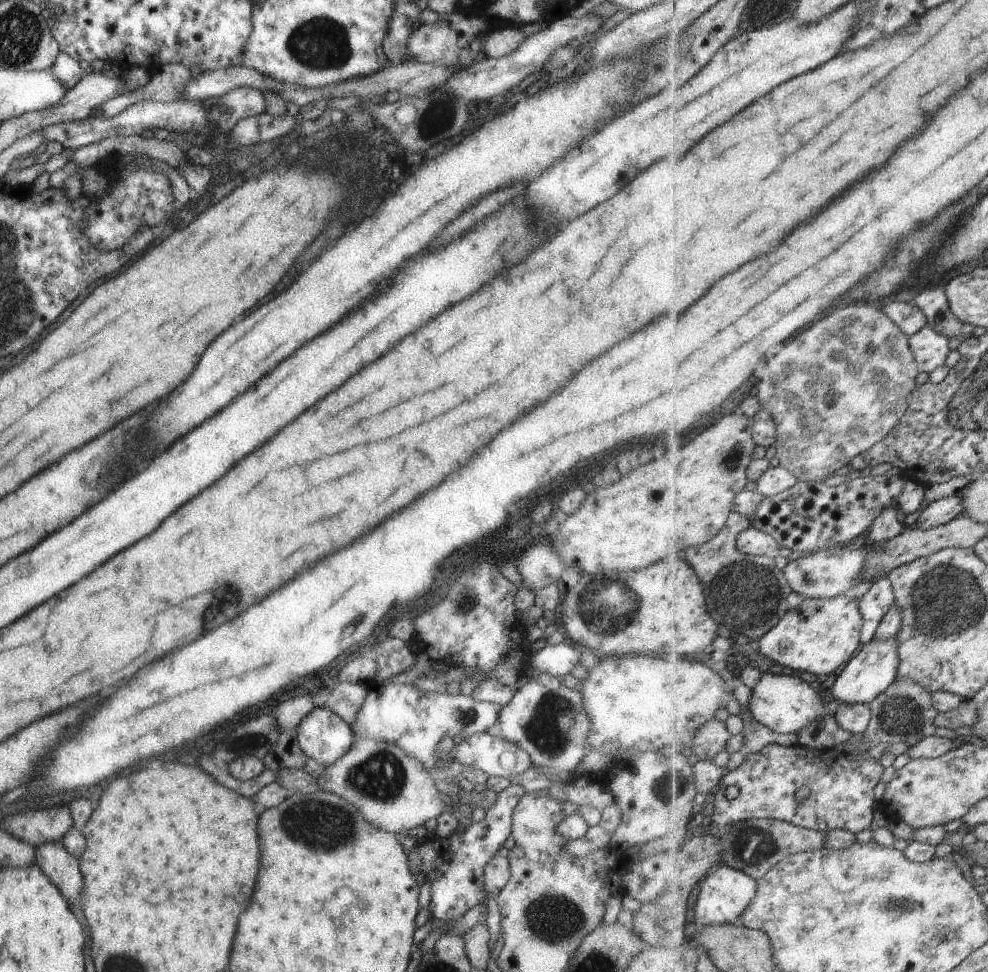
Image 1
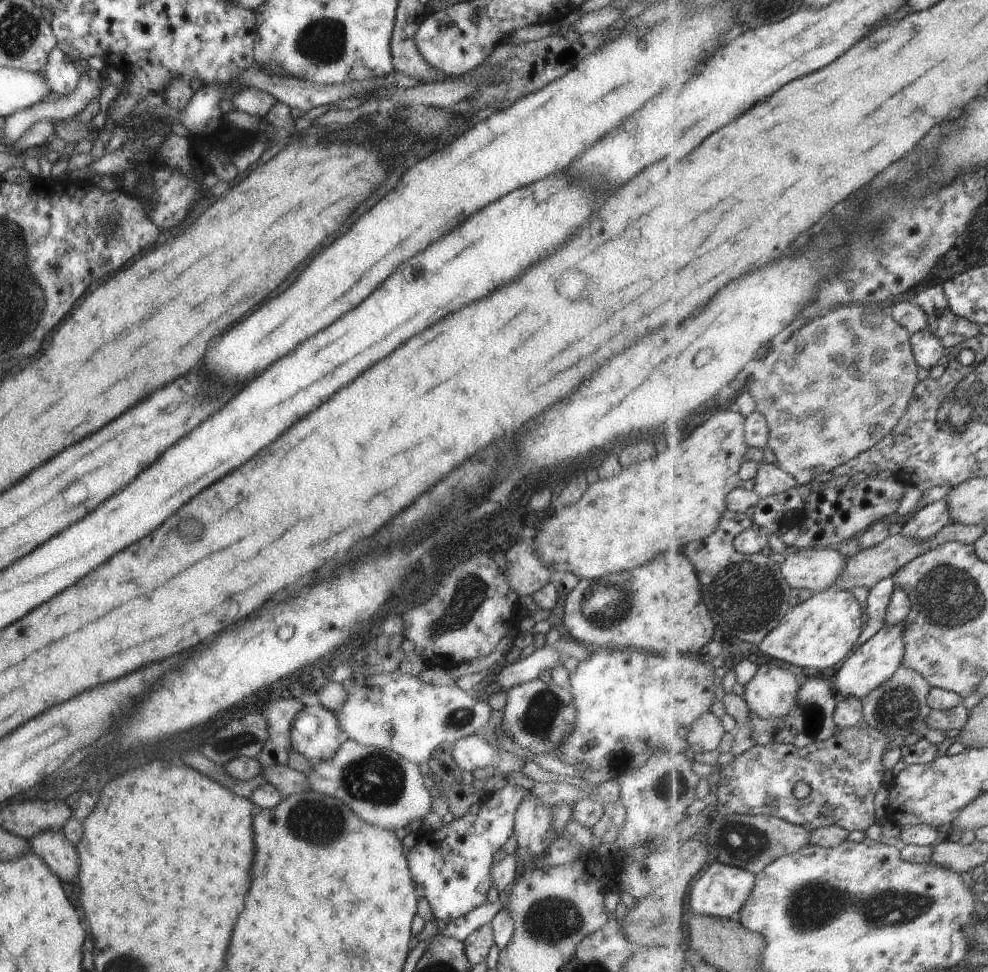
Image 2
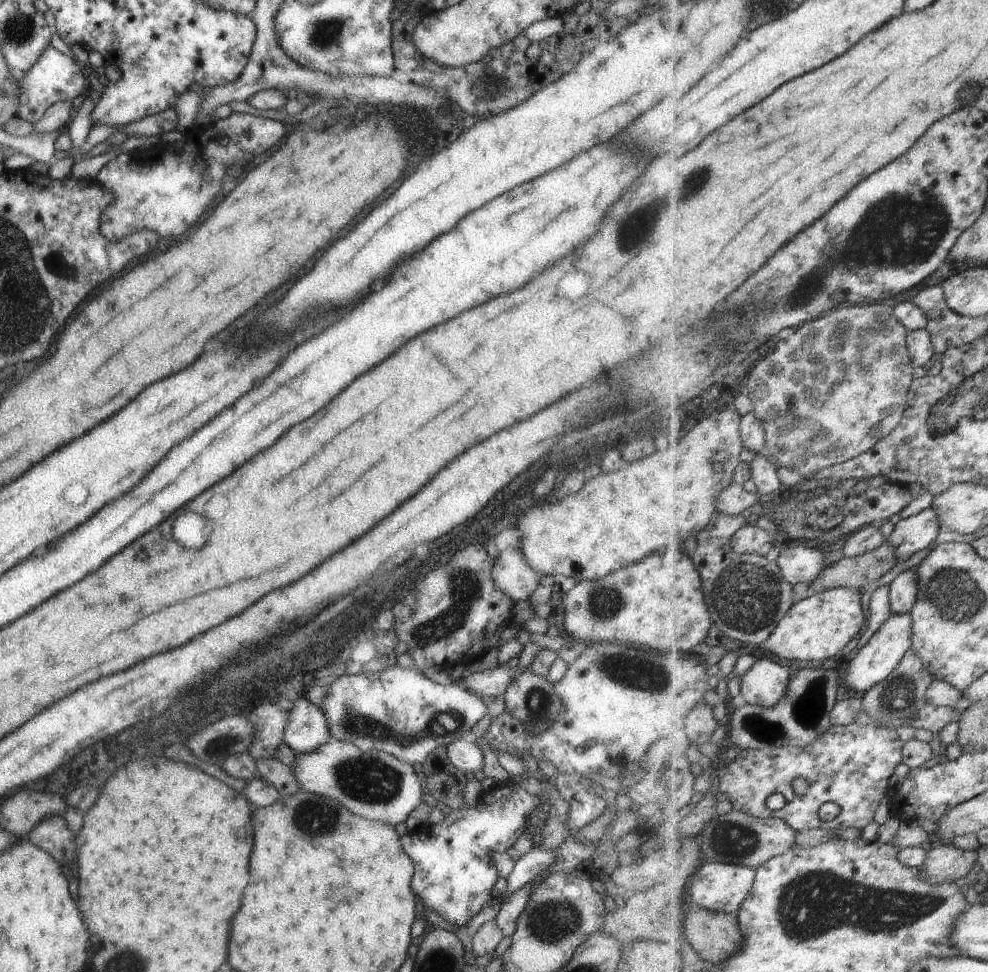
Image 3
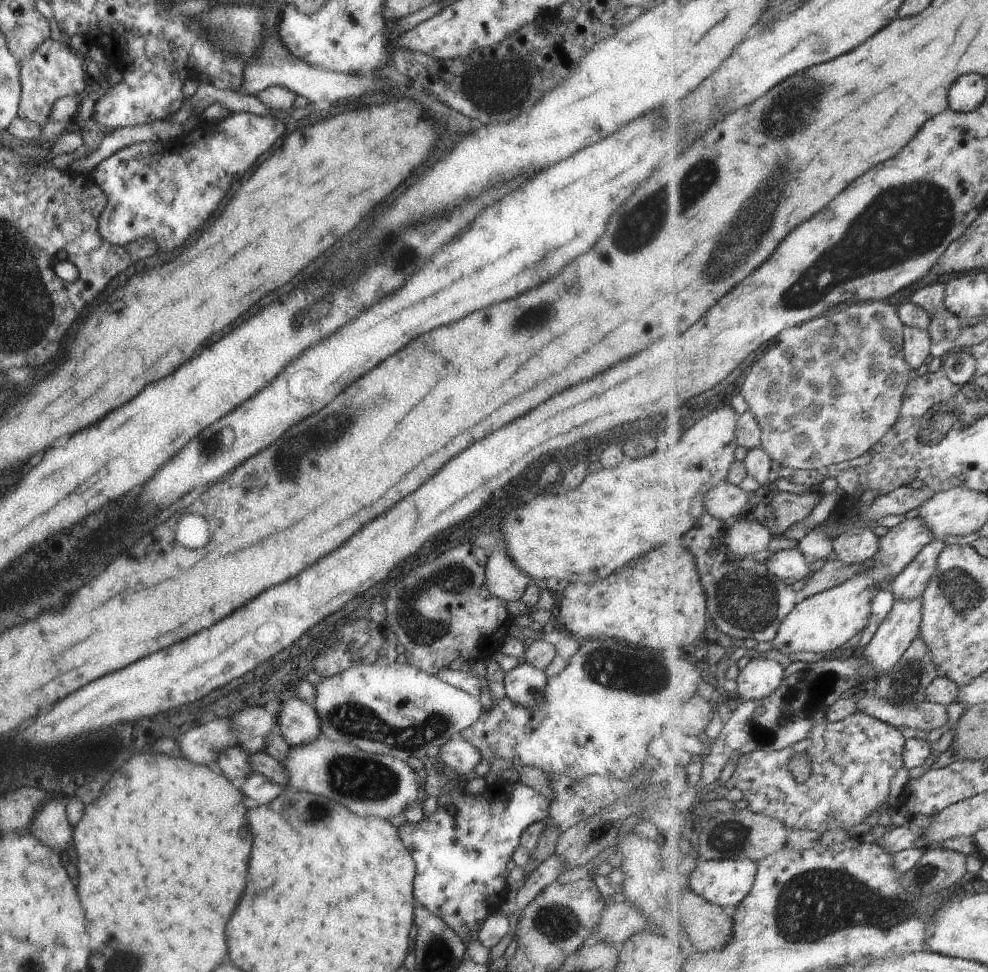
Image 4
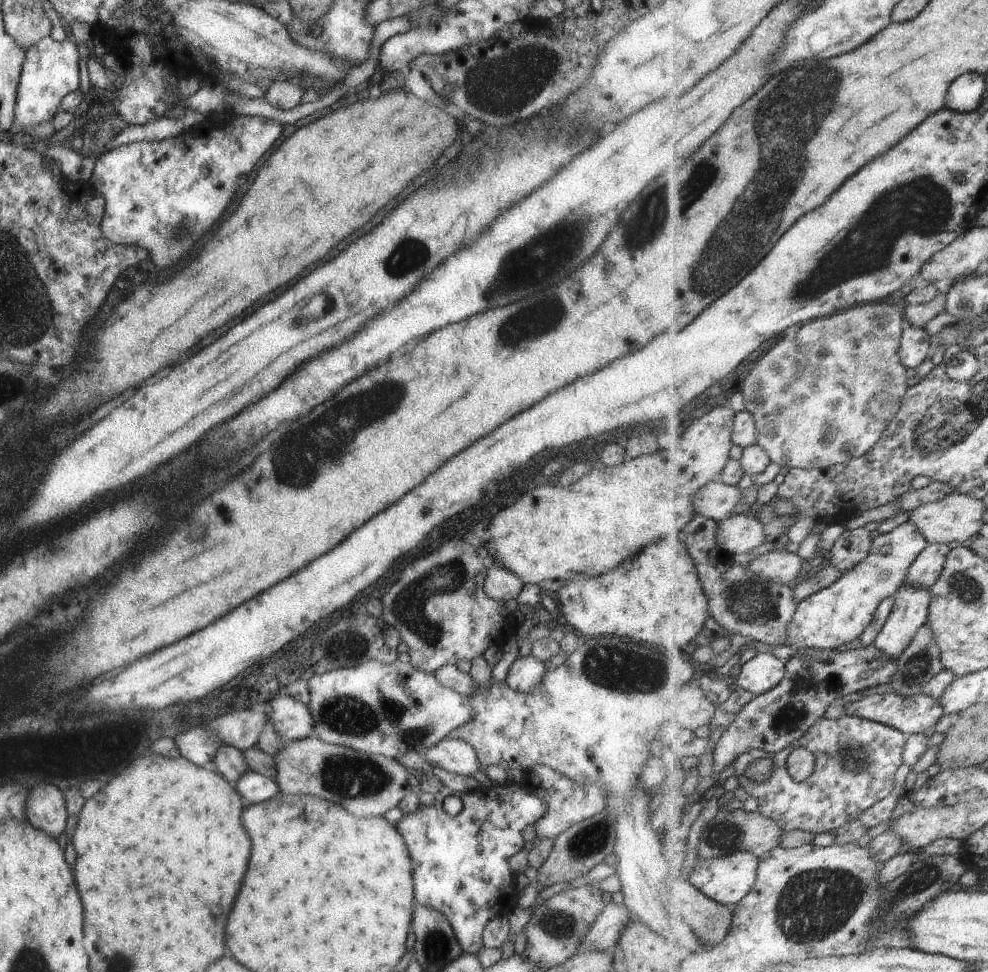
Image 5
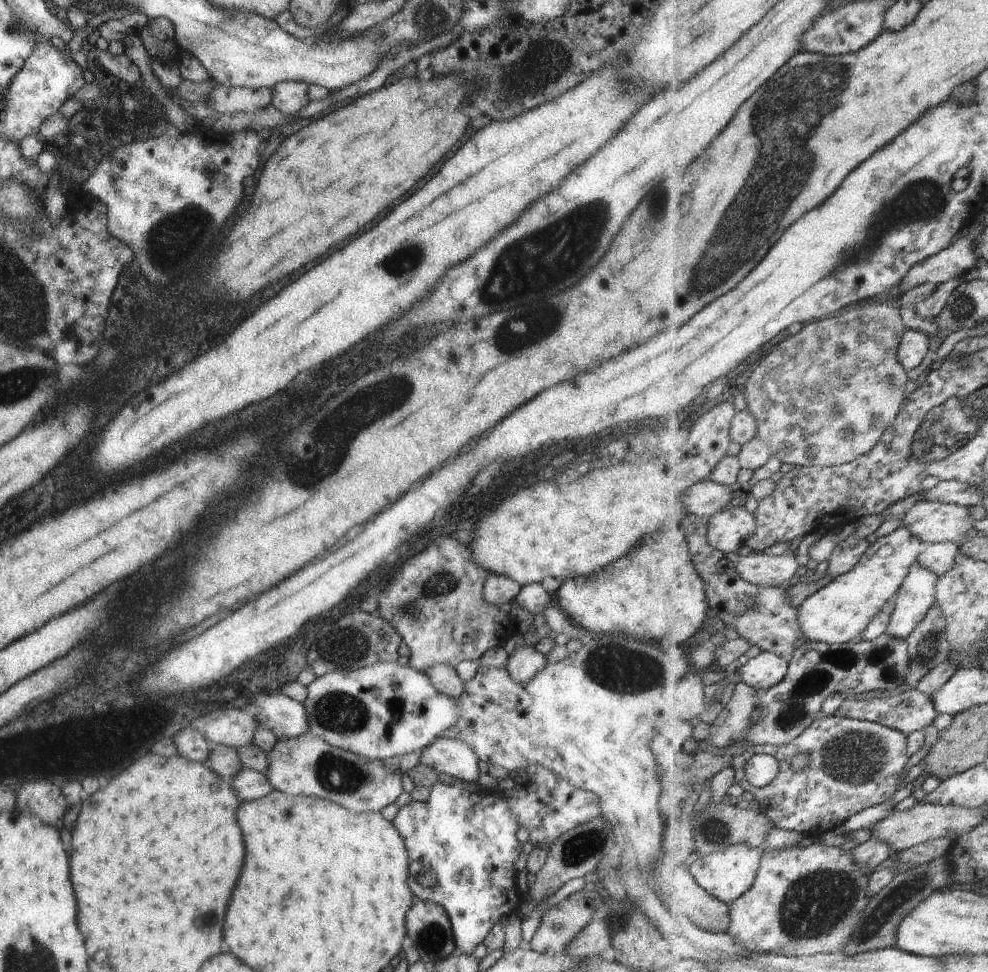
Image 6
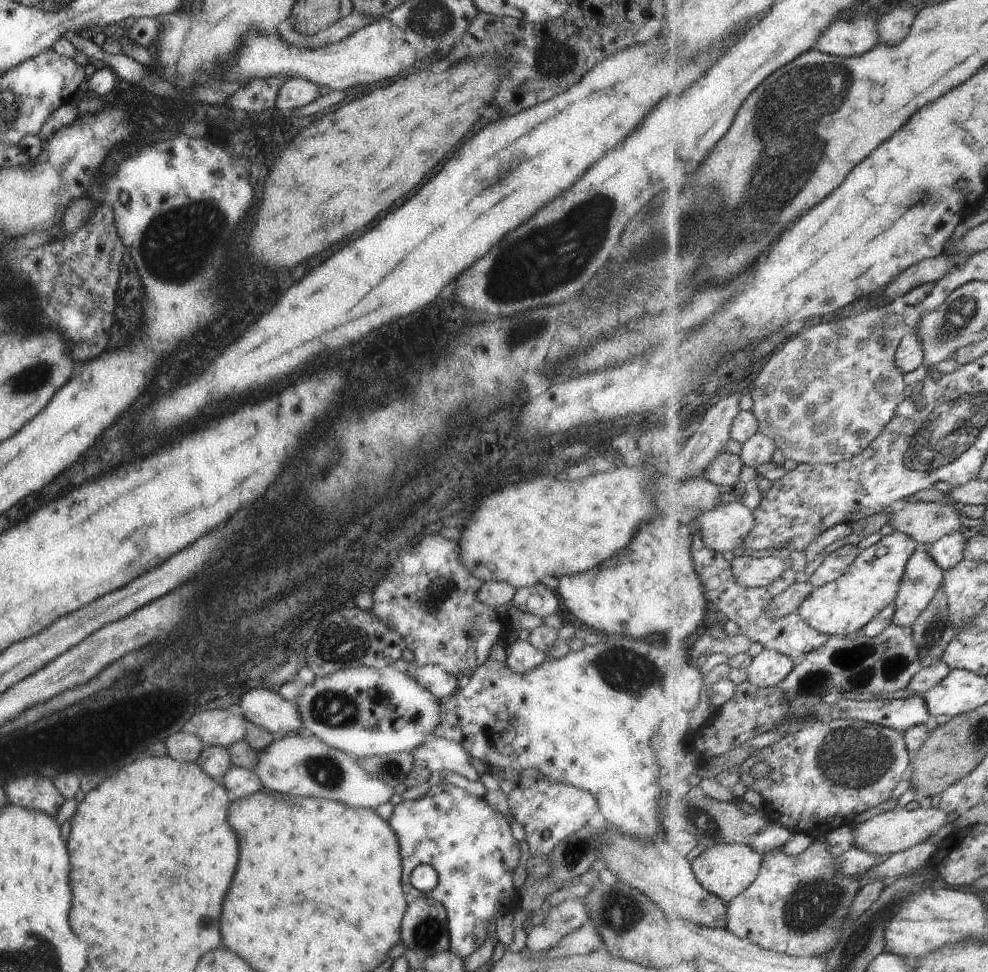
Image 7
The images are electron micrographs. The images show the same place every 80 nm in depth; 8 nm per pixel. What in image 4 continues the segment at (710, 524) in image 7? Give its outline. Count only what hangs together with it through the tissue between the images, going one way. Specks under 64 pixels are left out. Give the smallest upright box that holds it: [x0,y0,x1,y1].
[726,514,773,557]

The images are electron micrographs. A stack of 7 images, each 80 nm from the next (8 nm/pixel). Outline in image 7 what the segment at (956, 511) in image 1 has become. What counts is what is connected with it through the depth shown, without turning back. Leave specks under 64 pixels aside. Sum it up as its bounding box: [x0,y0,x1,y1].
[797,531,923,637]

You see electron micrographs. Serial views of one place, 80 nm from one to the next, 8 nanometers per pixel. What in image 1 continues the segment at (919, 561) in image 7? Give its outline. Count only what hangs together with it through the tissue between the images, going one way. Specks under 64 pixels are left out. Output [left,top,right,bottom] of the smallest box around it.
[832,638,899,704]

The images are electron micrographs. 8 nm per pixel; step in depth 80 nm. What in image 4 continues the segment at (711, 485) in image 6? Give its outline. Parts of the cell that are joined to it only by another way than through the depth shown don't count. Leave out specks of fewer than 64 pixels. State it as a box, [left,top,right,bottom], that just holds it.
[705,482,752,523]

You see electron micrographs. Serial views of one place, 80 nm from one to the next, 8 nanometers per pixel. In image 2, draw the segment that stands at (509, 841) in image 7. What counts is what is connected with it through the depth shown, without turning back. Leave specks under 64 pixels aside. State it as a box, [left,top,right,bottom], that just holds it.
[403,784,525,925]

